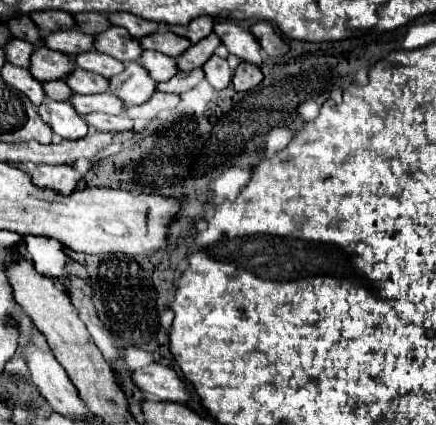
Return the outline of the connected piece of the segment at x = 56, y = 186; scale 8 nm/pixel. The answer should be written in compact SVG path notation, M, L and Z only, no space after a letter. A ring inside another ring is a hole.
M40 165L32 173L32 183L40 189L50 189L60 195L70 195L80 181L80 175L70 165Z

